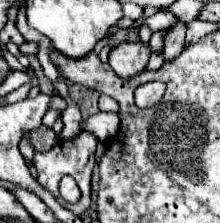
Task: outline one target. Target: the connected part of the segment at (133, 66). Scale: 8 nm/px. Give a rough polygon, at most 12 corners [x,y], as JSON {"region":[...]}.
{"region":[[143,42],[111,50],[109,66],[119,78],[141,74],[151,50]]}

